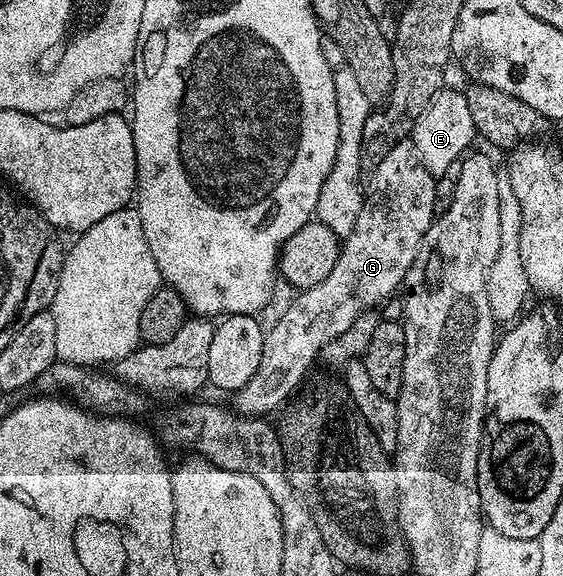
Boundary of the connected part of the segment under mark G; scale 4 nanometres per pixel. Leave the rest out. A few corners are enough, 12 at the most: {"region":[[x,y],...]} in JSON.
{"region":[[411,141],[366,180],[321,285],[266,328],[233,395],[267,417],[325,345],[402,288],[435,221]]}

